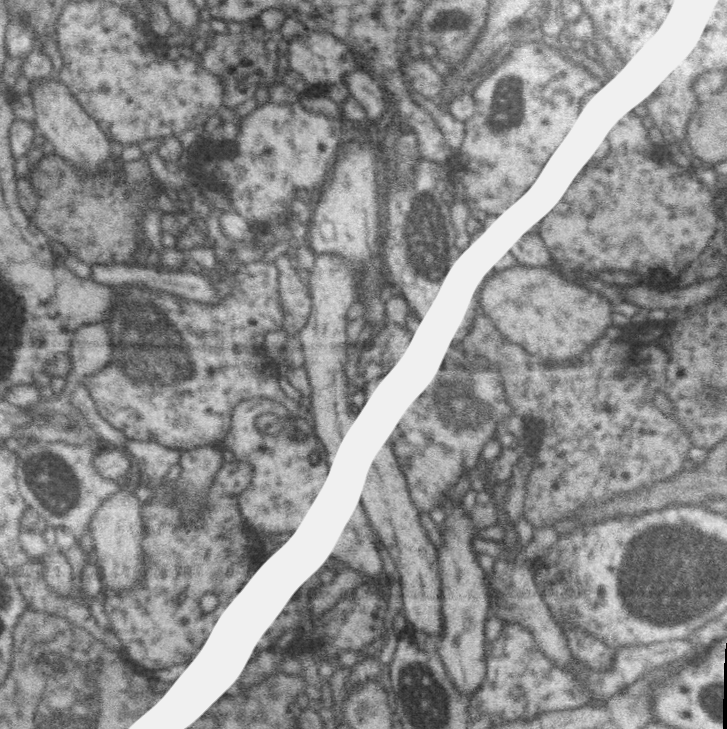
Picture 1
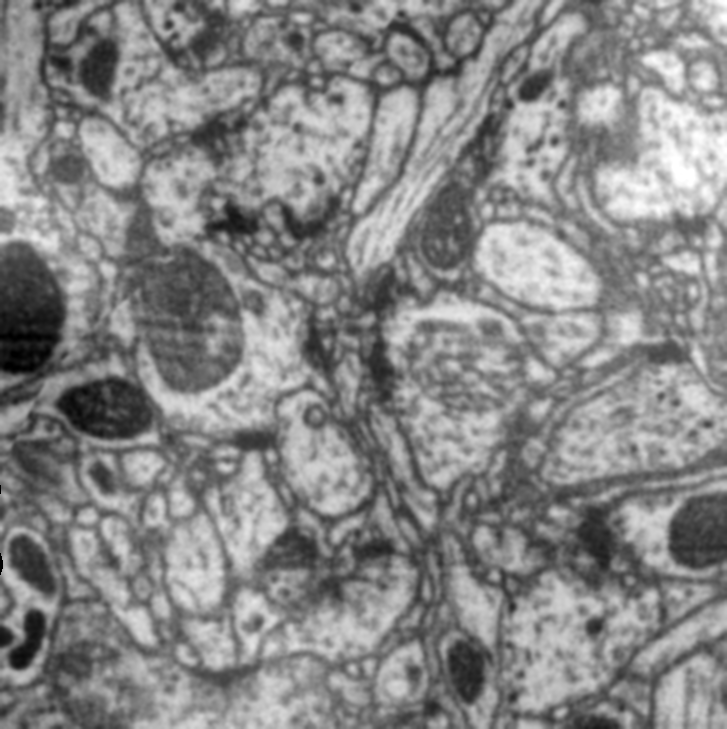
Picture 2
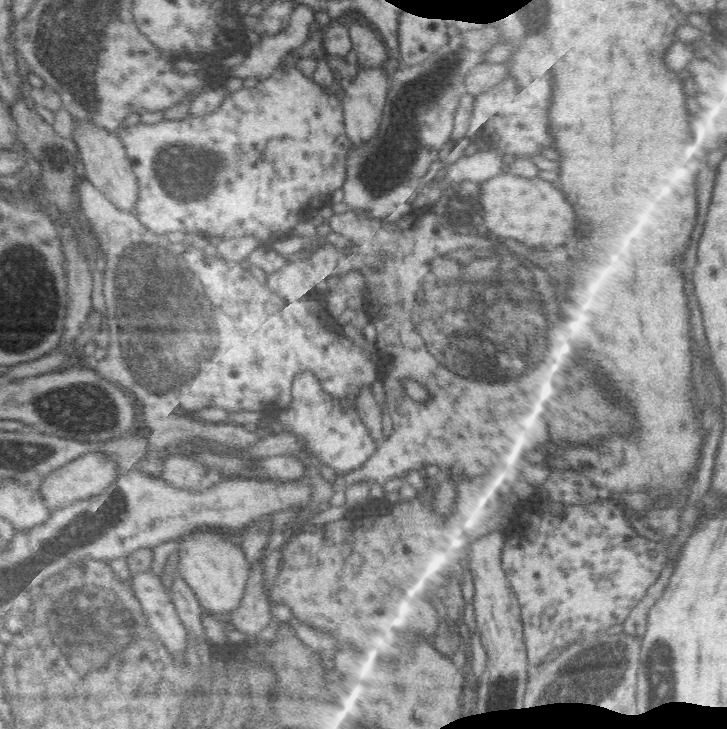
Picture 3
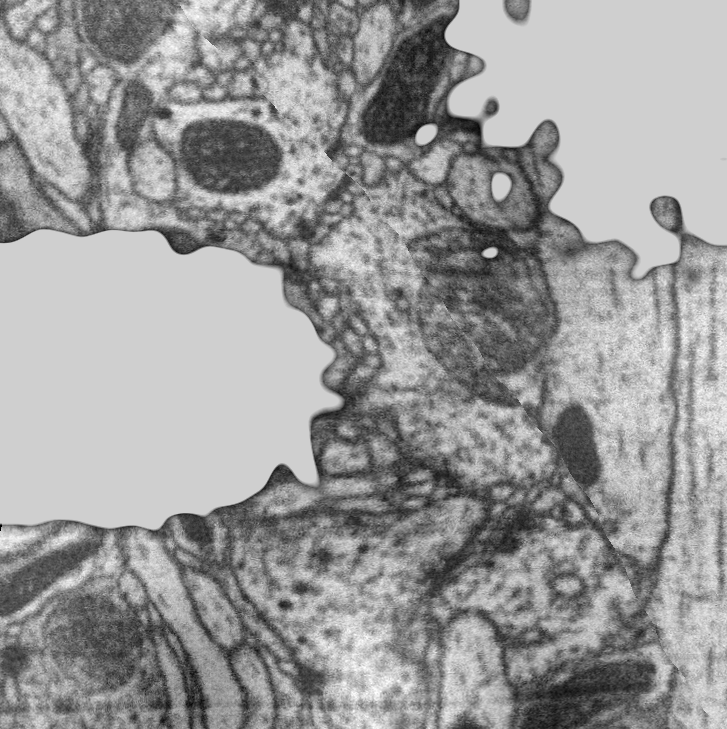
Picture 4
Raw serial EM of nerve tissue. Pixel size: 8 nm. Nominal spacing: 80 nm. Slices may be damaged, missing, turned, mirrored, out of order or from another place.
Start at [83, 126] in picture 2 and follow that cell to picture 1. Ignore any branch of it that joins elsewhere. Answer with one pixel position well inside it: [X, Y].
[77, 137]

